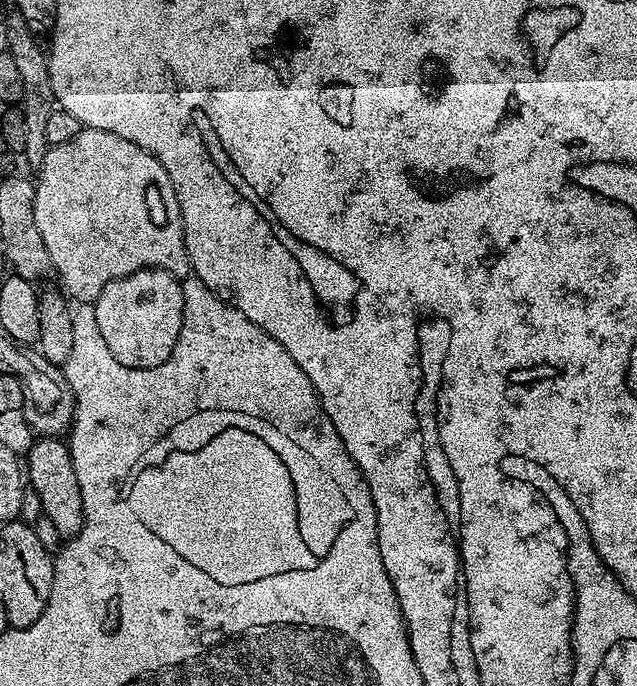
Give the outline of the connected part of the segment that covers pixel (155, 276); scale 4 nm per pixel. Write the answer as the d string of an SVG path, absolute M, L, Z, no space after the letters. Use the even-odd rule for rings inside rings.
M160 268L136 271L108 282L94 301L98 330L115 360L127 368L153 368L175 355L177 340L186 324L181 281Z

